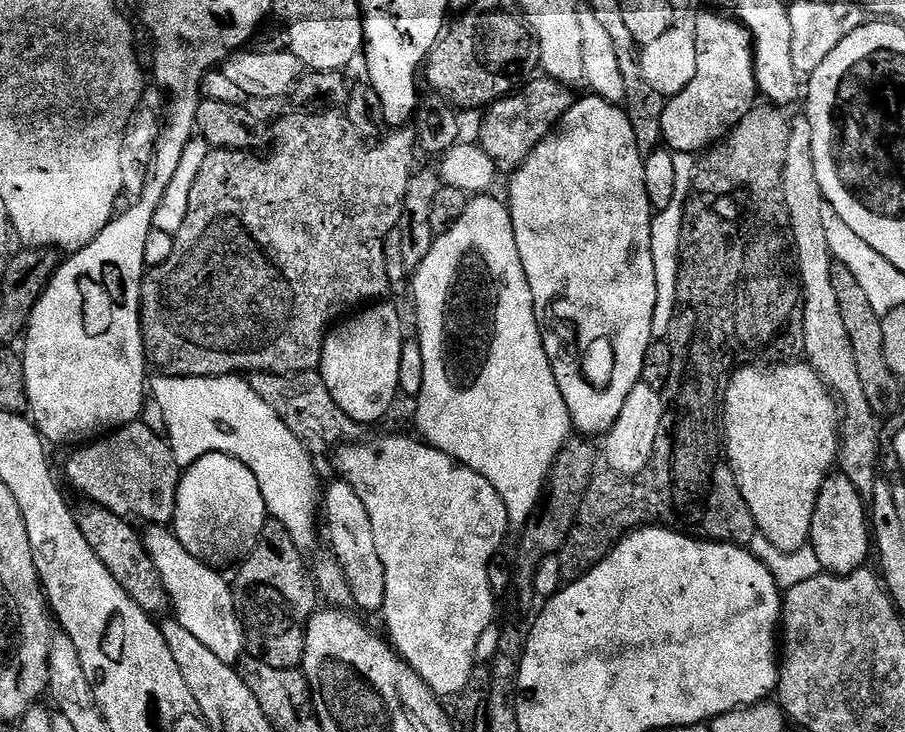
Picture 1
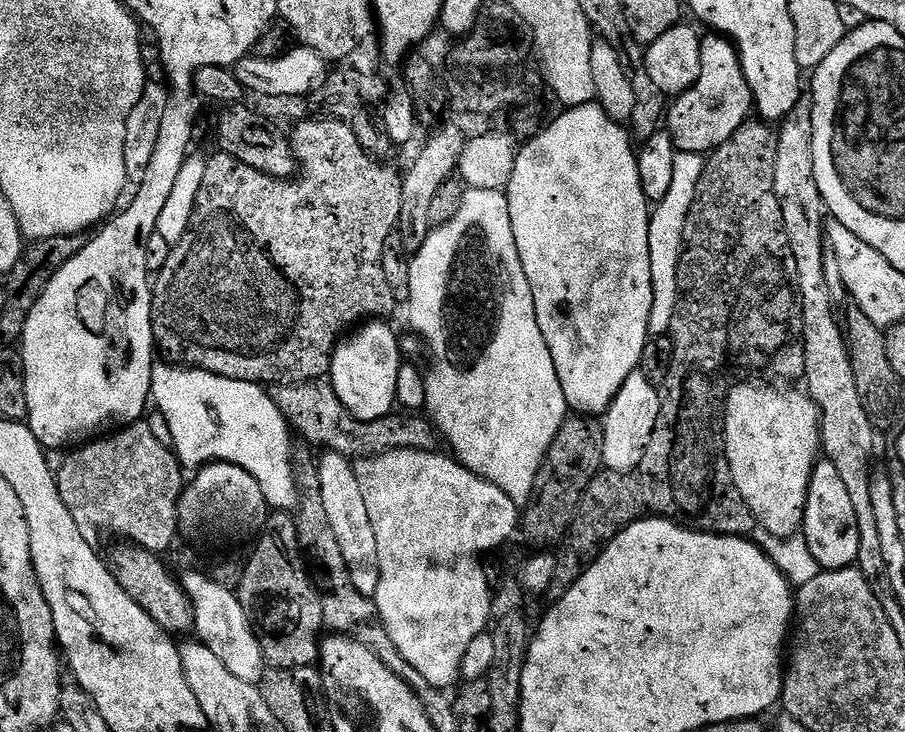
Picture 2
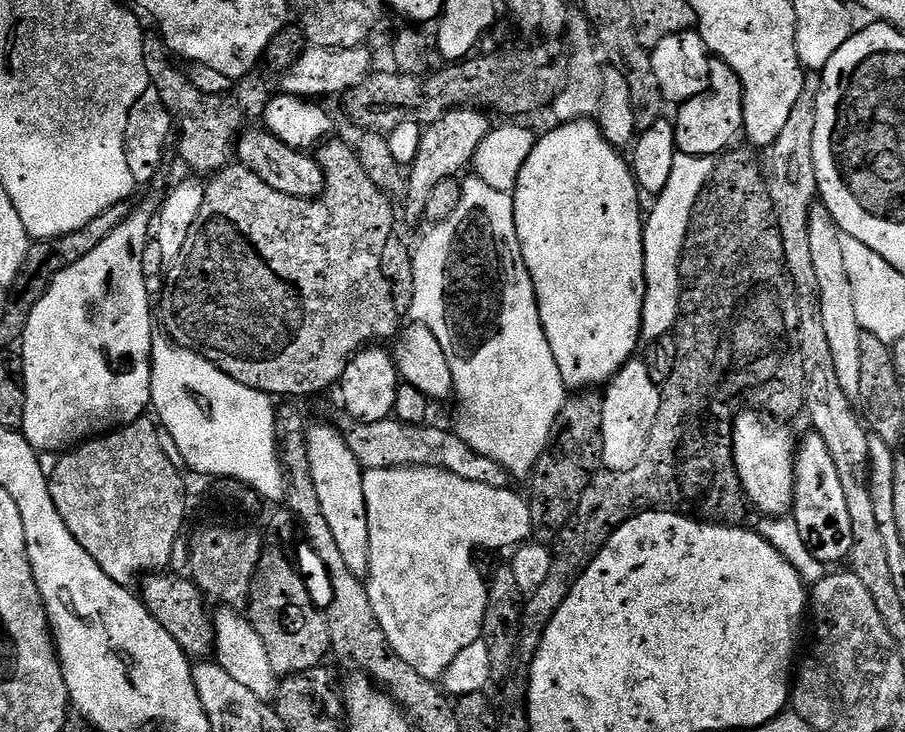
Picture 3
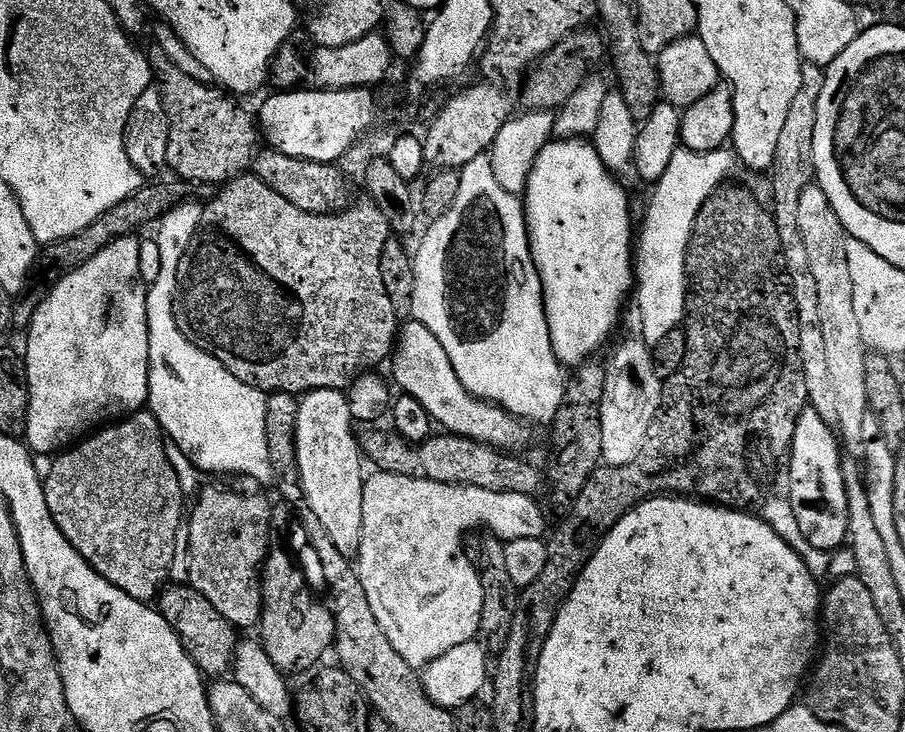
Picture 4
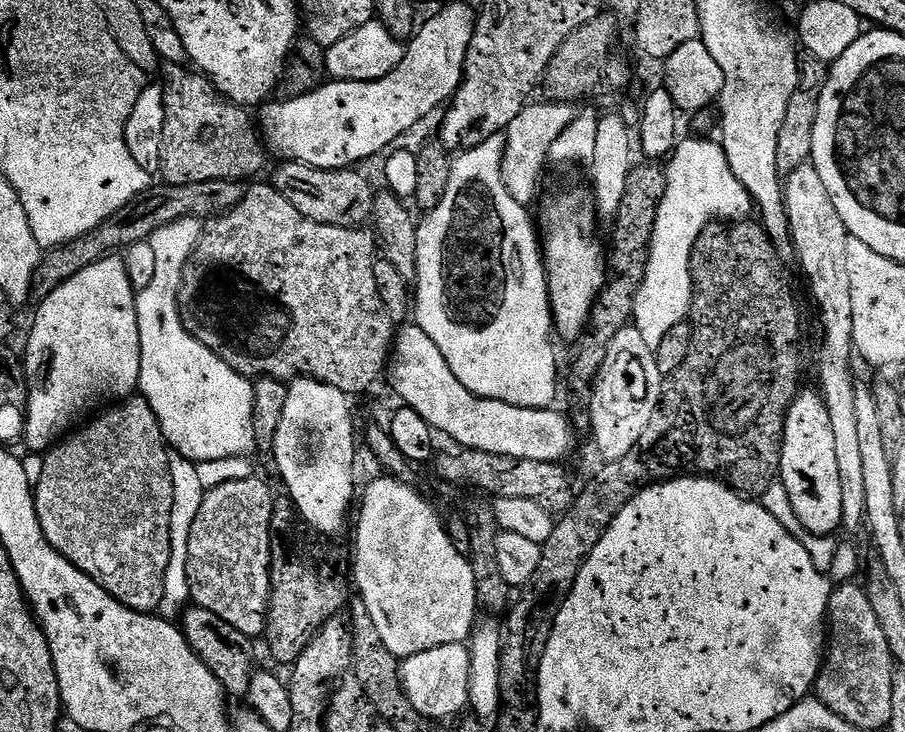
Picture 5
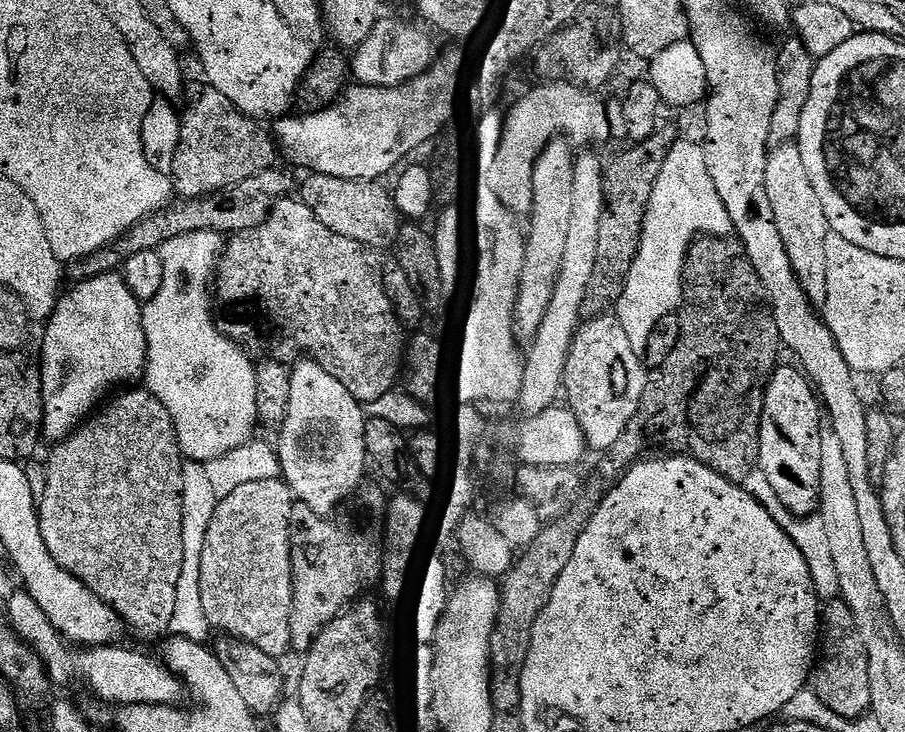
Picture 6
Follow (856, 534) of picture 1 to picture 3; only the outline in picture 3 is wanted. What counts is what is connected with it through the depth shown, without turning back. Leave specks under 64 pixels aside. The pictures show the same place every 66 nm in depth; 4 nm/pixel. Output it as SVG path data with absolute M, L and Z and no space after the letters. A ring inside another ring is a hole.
M814 430L809 431L809 436L798 444L795 498L790 516L795 520L806 548L818 558L818 562L836 566L833 564L839 560L847 561L850 546L854 546L854 529L850 526L846 493L842 490L842 481L838 479L834 458L830 458L830 449Z

